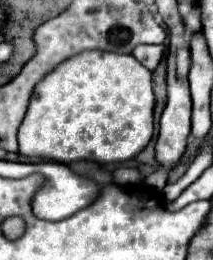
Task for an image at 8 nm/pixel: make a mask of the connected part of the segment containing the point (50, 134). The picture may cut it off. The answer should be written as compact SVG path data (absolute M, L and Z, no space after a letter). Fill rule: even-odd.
M89 50L83 52L81 56L75 56L67 62L63 62L61 66L57 66L53 72L49 72L49 76L45 80L41 80L41 84L37 84L31 102L29 102L29 110L27 116L23 120L23 124L19 126L19 154L23 156L37 156L37 158L49 158L61 164L71 164L71 162L95 162L95 164L113 164L113 162L127 162L131 158L135 158L153 138L153 106L155 106L155 98L153 98L153 82L151 82L151 72L139 64L131 54L113 54L113 52L97 52L97 50Z

